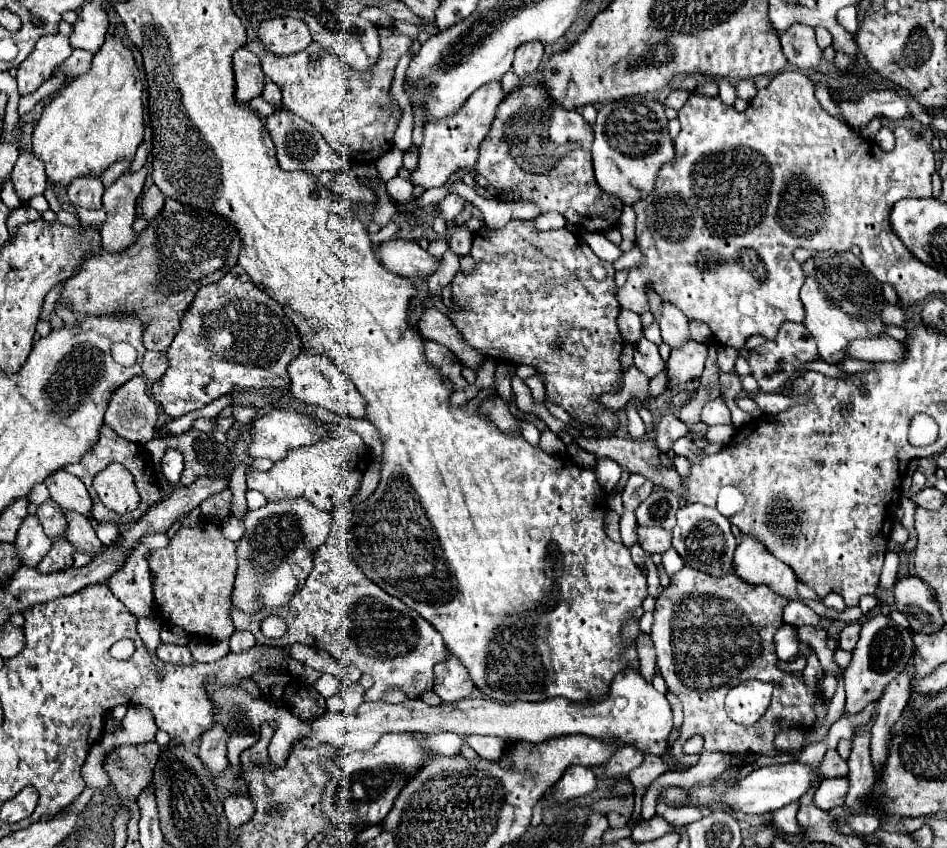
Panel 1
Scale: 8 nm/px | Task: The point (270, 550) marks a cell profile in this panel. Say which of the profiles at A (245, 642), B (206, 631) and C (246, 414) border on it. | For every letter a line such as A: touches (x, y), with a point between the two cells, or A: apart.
A: apart
B: touches (234, 574)
C: apart

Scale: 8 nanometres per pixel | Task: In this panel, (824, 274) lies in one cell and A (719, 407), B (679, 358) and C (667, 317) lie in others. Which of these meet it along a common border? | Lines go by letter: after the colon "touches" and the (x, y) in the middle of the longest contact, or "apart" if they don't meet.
A: apart
B: apart
C: apart

